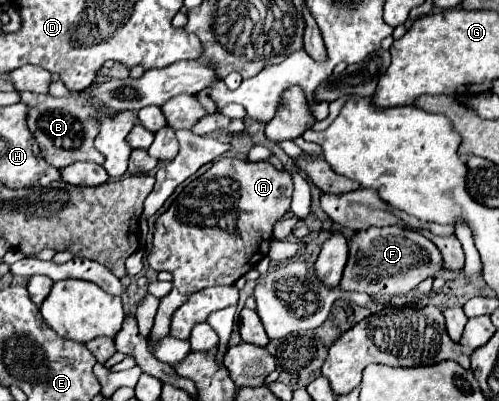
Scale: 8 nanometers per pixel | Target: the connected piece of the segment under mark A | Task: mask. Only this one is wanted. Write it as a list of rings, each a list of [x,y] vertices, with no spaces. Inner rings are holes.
[[[220,158],[210,170],[206,170],[202,176],[194,178],[180,190],[180,194],[172,200],[170,208],[156,218],[154,246],[148,254],[148,264],[154,270],[168,270],[174,276],[174,288],[168,296],[160,300],[158,314],[154,318],[151,350],[154,350],[159,339],[166,338],[166,334],[170,332],[170,316],[164,316],[164,312],[174,312],[180,304],[188,300],[190,294],[200,292],[202,288],[234,284],[268,254],[268,246],[272,242],[272,228],[290,210],[290,196],[292,178],[286,170],[276,170],[268,162],[244,162],[236,158]]]

